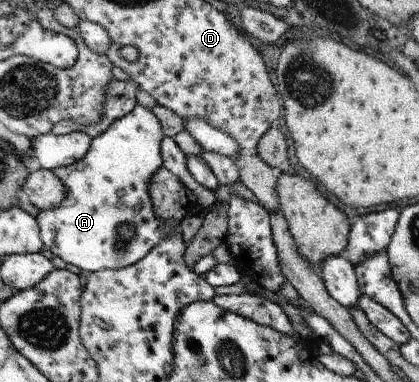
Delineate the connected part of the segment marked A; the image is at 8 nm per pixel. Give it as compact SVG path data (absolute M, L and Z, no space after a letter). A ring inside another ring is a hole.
M136 105L127 115L110 123L103 133L98 133L92 138L88 151L81 159L66 167L52 169L52 175L64 188L62 201L52 209L39 210L35 218L38 237L42 241L43 249L50 251L51 257L58 257L65 264L76 266L84 273L102 269L116 270L137 263L162 239L179 230L178 225L166 227L158 221L148 195L148 181L162 166L159 153L162 137L158 119L148 109ZM122 223L130 223L134 227L134 237L126 243L126 247L124 245L116 247L115 230Z

